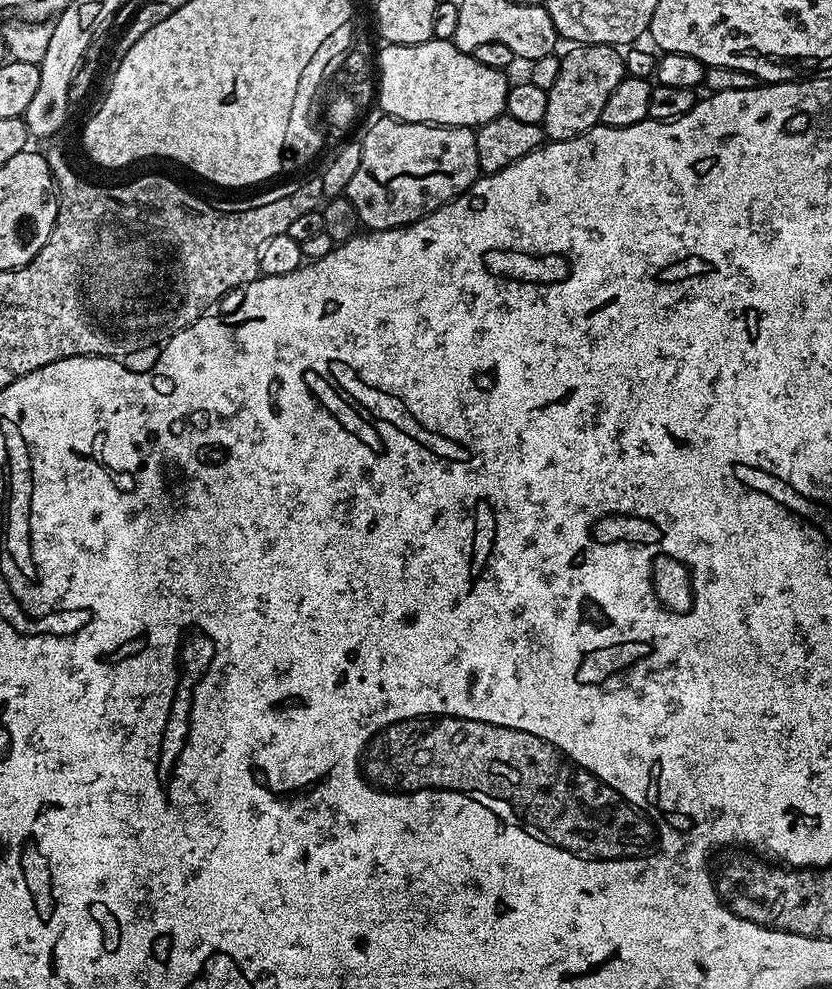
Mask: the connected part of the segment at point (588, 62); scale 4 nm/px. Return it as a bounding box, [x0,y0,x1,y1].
[542,44,626,141]

